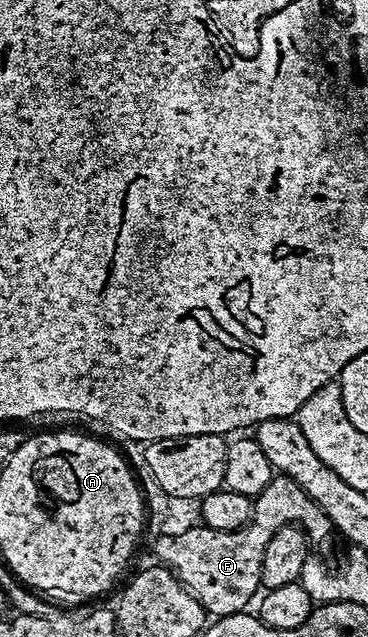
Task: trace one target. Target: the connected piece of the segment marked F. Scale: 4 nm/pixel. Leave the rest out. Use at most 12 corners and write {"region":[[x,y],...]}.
{"region":[[275,475],[235,532],[197,526],[154,544],[211,617],[259,595],[274,532],[315,549],[335,533],[292,478]]}

